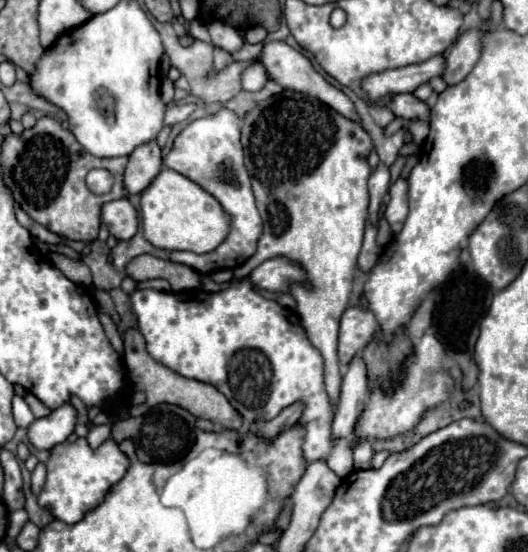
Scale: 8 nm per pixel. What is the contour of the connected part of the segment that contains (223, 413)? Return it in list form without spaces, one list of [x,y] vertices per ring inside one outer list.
[[[128,330],[124,334],[124,364],[126,364],[126,372],[128,372],[128,380],[132,382],[132,386],[136,390],[142,390],[146,394],[146,408],[160,404],[160,402],[168,402],[168,404],[176,404],[186,408],[190,414],[194,414],[196,418],[206,418],[212,420],[220,426],[224,426],[226,430],[240,430],[242,428],[242,416],[238,414],[238,410],[224,398],[224,394],[220,394],[214,386],[198,382],[198,380],[190,380],[184,378],[176,372],[172,372],[170,368],[158,364],[156,360],[150,358],[150,354],[146,352],[146,342],[144,336],[138,330]]]

